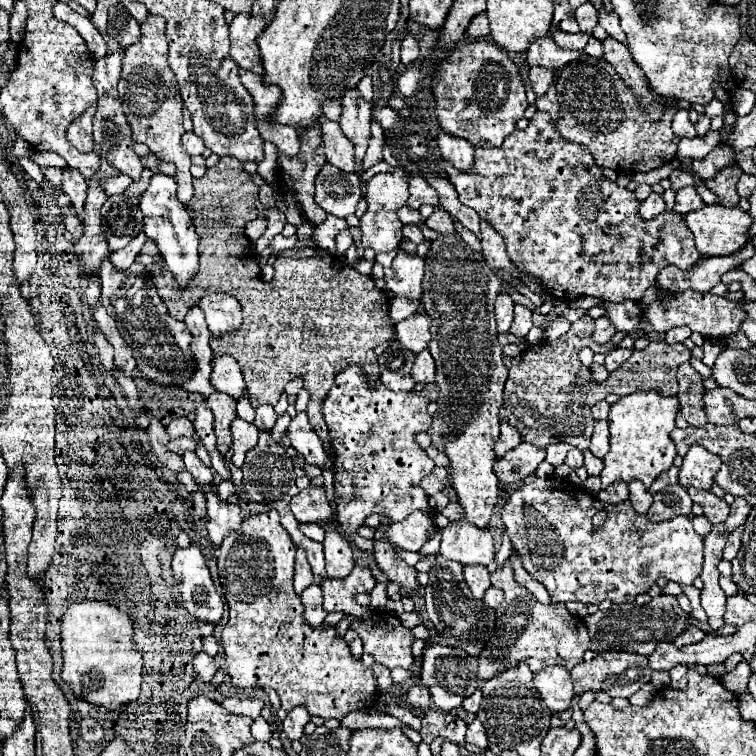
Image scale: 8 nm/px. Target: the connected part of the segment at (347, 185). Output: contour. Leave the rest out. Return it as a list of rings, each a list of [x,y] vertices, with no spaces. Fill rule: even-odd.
[[[332,164],[322,166],[316,176],[314,200],[326,214],[346,218],[354,214],[360,198],[360,180],[354,172],[340,172]]]

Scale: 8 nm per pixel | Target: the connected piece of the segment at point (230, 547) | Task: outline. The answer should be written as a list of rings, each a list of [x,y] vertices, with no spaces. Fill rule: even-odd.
[[[276,510],[256,514],[256,516],[246,516],[242,522],[242,528],[236,532],[230,532],[224,538],[218,552],[220,586],[230,610],[230,618],[222,630],[224,660],[226,660],[228,674],[234,686],[238,688],[270,686],[278,692],[282,700],[282,708],[286,712],[290,712],[296,706],[306,706],[310,714],[322,716],[324,720],[328,718],[340,720],[354,710],[370,708],[374,704],[376,678],[372,674],[372,668],[366,668],[362,666],[360,660],[352,658],[344,638],[338,638],[334,628],[322,630],[322,628],[308,628],[308,624],[304,624],[300,598],[294,596],[292,592],[294,554],[296,554],[296,548],[288,532],[280,528],[280,516]]]

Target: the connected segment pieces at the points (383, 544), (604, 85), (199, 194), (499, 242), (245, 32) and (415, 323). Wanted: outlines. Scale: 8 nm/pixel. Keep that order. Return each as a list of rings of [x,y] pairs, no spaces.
[[[380,514],[380,526],[376,528],[374,536],[374,554],[380,570],[388,576],[388,580],[396,582],[400,586],[402,596],[414,596],[418,592],[418,578],[416,578],[416,568],[408,566],[400,554],[394,550],[394,544],[386,538],[386,532],[390,528],[392,520],[386,514]]]
[[[582,54],[578,60],[566,64],[558,80],[560,118],[556,128],[568,142],[584,144],[594,156],[596,164],[616,172],[648,172],[674,160],[680,138],[672,132],[672,120],[678,112],[666,106],[662,120],[652,120],[650,112],[624,84],[612,64],[604,58]]]
[[[232,156],[220,158],[218,164],[208,168],[202,178],[194,180],[194,200],[186,208],[196,226],[196,232],[200,232],[202,242],[200,242],[200,272],[196,280],[192,280],[192,288],[186,288],[184,292],[176,290],[176,280],[172,272],[168,272],[152,240],[144,242],[140,254],[136,256],[136,262],[144,266],[146,274],[152,278],[158,290],[158,296],[164,300],[170,316],[174,316],[176,320],[184,320],[186,312],[196,304],[196,300],[200,300],[204,292],[226,292],[238,298],[242,304],[244,324],[240,332],[236,332],[232,338],[212,340],[210,346],[214,354],[226,352],[234,356],[234,360],[240,364],[246,376],[246,386],[248,386],[254,408],[260,404],[276,404],[280,394],[284,392],[284,386],[290,380],[300,376],[310,394],[310,402],[308,402],[310,424],[314,432],[320,436],[320,440],[330,444],[328,426],[322,418],[322,402],[328,396],[336,374],[348,366],[360,366],[366,372],[366,378],[370,384],[376,384],[380,380],[380,370],[378,370],[374,348],[394,338],[394,324],[388,314],[388,296],[376,288],[372,276],[364,276],[356,272],[352,266],[342,264],[334,254],[320,250],[320,248],[282,250],[274,262],[274,280],[270,284],[264,284],[260,270],[258,270],[258,262],[254,258],[254,246],[244,232],[244,224],[258,216],[258,208],[256,208],[258,190],[260,188],[254,184],[252,174],[248,174],[242,168],[242,162]]]
[[[480,220],[480,230],[482,230],[482,240],[480,240],[482,254],[484,254],[484,260],[488,262],[488,266],[492,270],[508,270],[512,276],[516,276],[516,272],[512,272],[512,262],[508,260],[502,236],[486,220]]]
[[[236,14],[234,20],[230,22],[230,44],[232,44],[230,56],[240,68],[250,70],[254,74],[264,72],[262,58],[260,58],[258,44],[256,44],[260,26],[262,26],[262,30],[266,28],[266,20],[262,16]]]
[[[412,314],[406,320],[396,324],[396,340],[404,348],[408,348],[414,354],[418,354],[424,348],[428,348],[428,342],[430,342],[428,328],[430,328],[428,316],[424,316],[424,314]]]

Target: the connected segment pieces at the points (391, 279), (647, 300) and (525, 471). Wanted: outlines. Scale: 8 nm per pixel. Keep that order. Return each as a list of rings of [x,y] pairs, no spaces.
[[[400,250],[400,254],[394,258],[392,266],[384,270],[384,278],[388,288],[394,292],[394,296],[402,296],[408,300],[420,300],[422,296],[422,278],[424,278],[424,258],[406,254]]]
[[[656,282],[646,290],[644,298],[638,302],[642,310],[642,318],[656,330],[668,332],[674,326],[688,326],[692,332],[700,332],[704,338],[726,338],[740,330],[740,324],[746,320],[746,312],[738,302],[730,302],[728,298],[716,294],[696,292],[692,288],[684,292],[664,292]]]
[[[522,442],[518,448],[506,452],[504,458],[500,458],[496,462],[496,476],[502,484],[512,484],[512,482],[522,482],[524,478],[528,478],[530,474],[534,474],[534,470],[538,468],[538,464],[546,458],[546,450],[532,446],[528,442]]]

